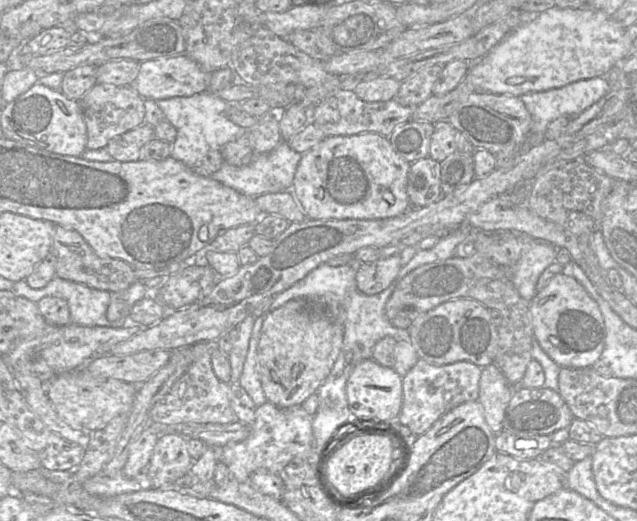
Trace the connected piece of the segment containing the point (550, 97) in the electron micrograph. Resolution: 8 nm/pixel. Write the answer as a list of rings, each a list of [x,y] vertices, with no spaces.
[[[594,77],[559,88],[529,92],[520,97],[532,117],[531,132],[544,135],[552,120],[580,114],[609,91],[610,87],[605,78]]]

